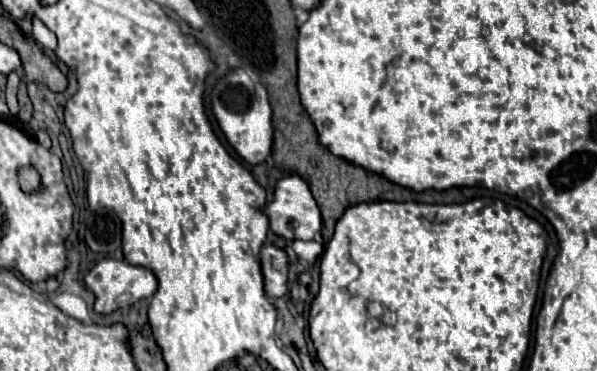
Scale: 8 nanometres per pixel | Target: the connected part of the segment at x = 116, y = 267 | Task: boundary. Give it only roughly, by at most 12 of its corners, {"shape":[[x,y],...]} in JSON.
{"shape":[[100,260],[84,284],[94,312],[150,298],[158,280],[126,260]]}

